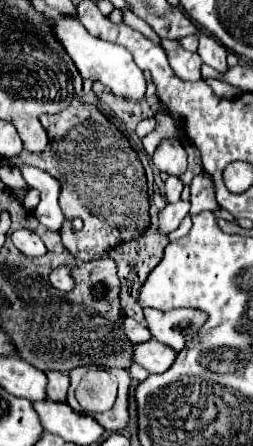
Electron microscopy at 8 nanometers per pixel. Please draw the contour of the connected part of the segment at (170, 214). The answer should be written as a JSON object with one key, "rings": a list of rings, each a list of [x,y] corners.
{"rings":[[[178,201],[178,203],[168,203],[166,209],[160,213],[160,229],[162,233],[170,233],[174,231],[180,221],[188,215],[190,205],[186,201]]]}

